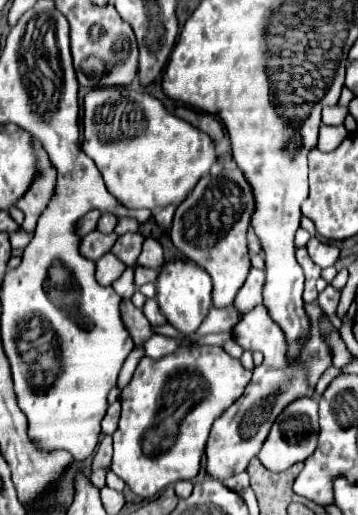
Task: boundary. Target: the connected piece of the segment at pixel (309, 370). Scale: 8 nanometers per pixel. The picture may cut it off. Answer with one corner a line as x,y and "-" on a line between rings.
259,304
251,312
241,314
241,320
235,324
233,336
235,336
237,344
247,350
263,352
265,360
261,366
253,368
253,378
247,384
243,396
239,400
235,400
219,416
219,420
213,422
213,428
211,428
211,434
207,440
207,448
205,448
207,476
211,476
215,480
225,480
225,478
231,478
231,476
243,472
247,468
249,460
261,450
261,444
267,438
267,432
269,432
275,416
279,416
279,412
287,404
291,404
291,400
297,400
299,396
313,396
315,380
325,372
325,368
331,366
331,352
317,330
317,318
321,316
321,308
319,308
319,304
307,304
305,308
309,312
309,318
313,320
313,330
303,346
303,352
301,352
303,362
301,364
295,364
293,360
287,358
285,336
281,332
281,328
271,320
265,306

